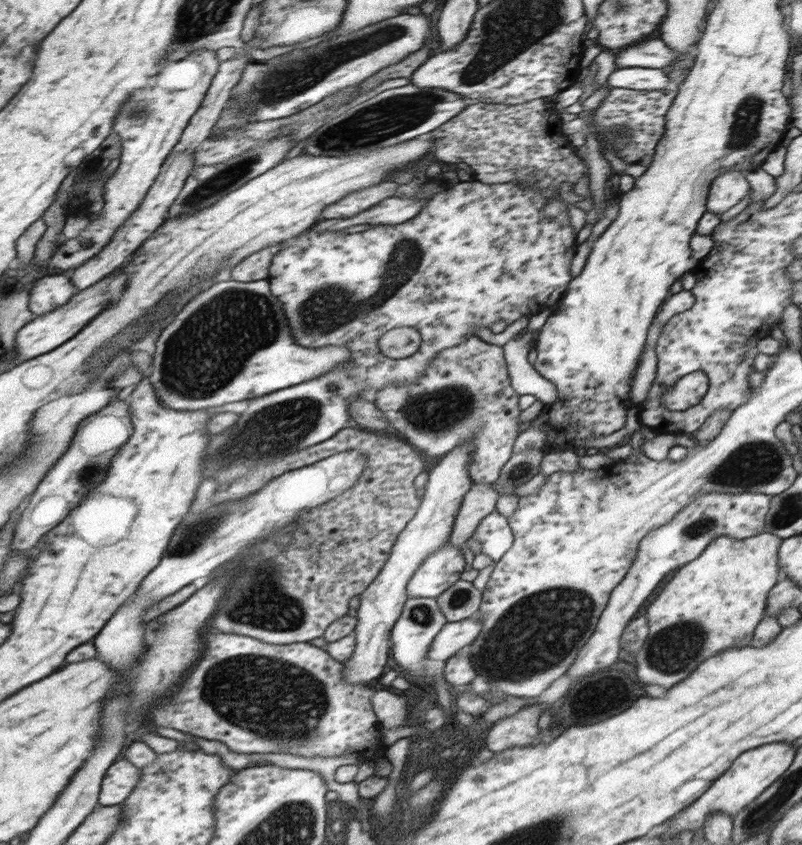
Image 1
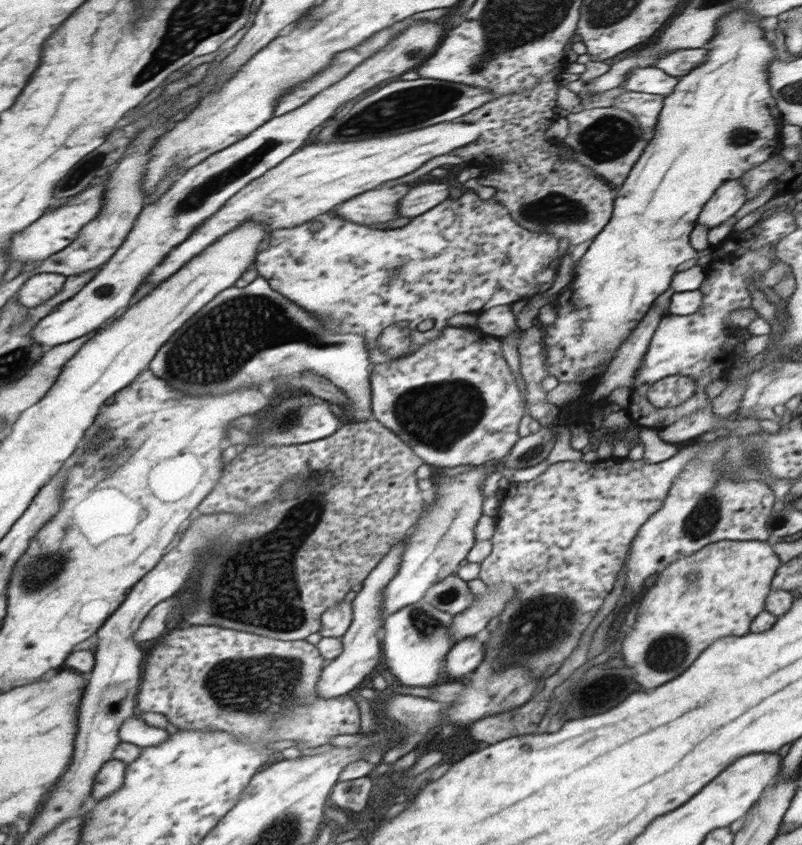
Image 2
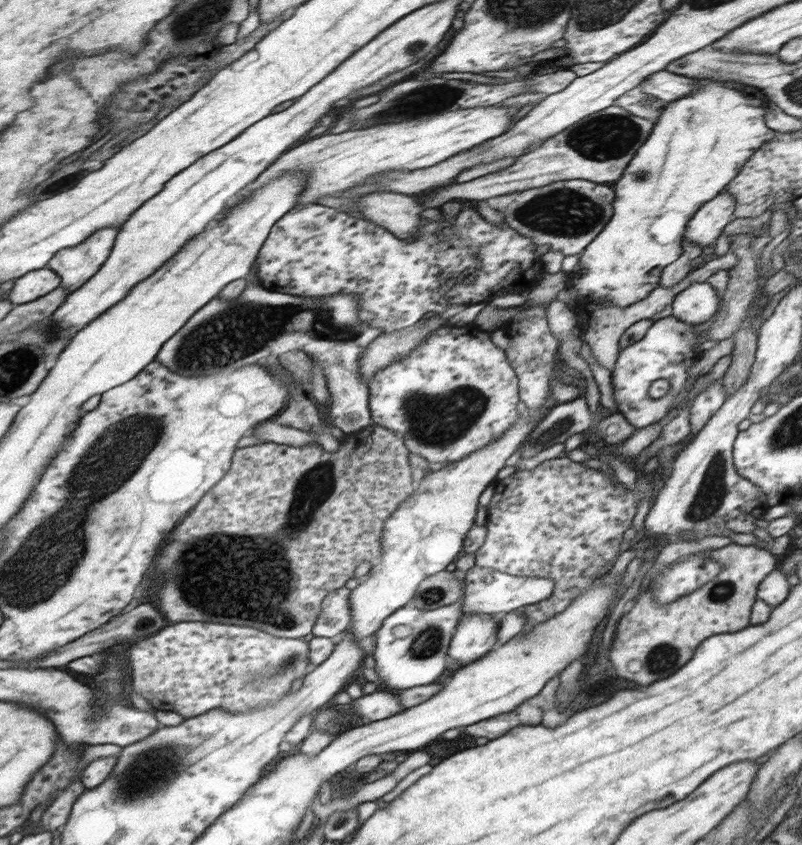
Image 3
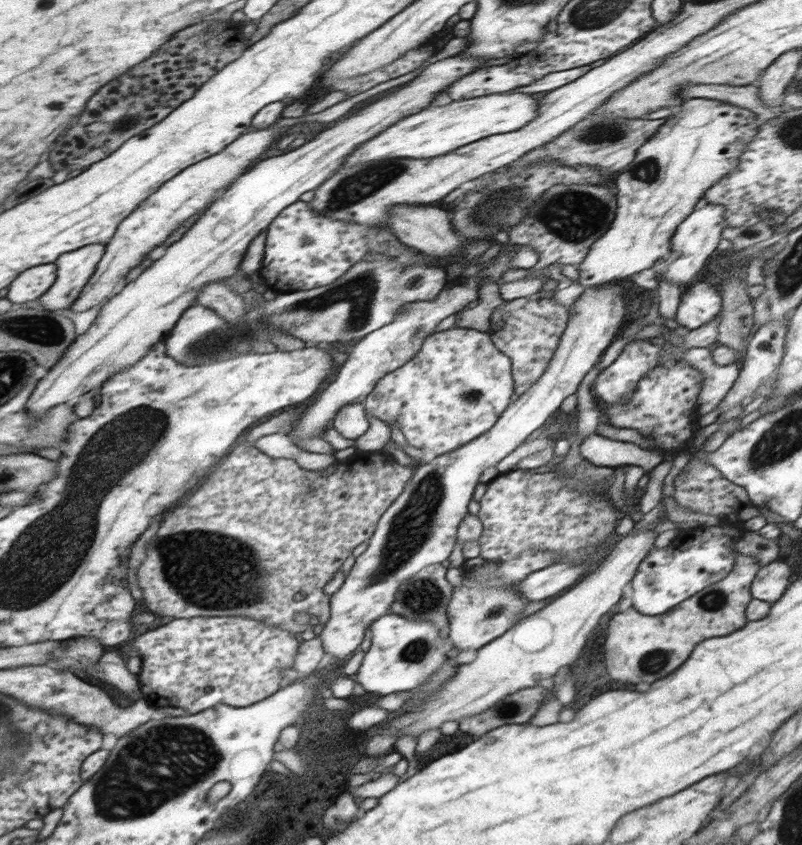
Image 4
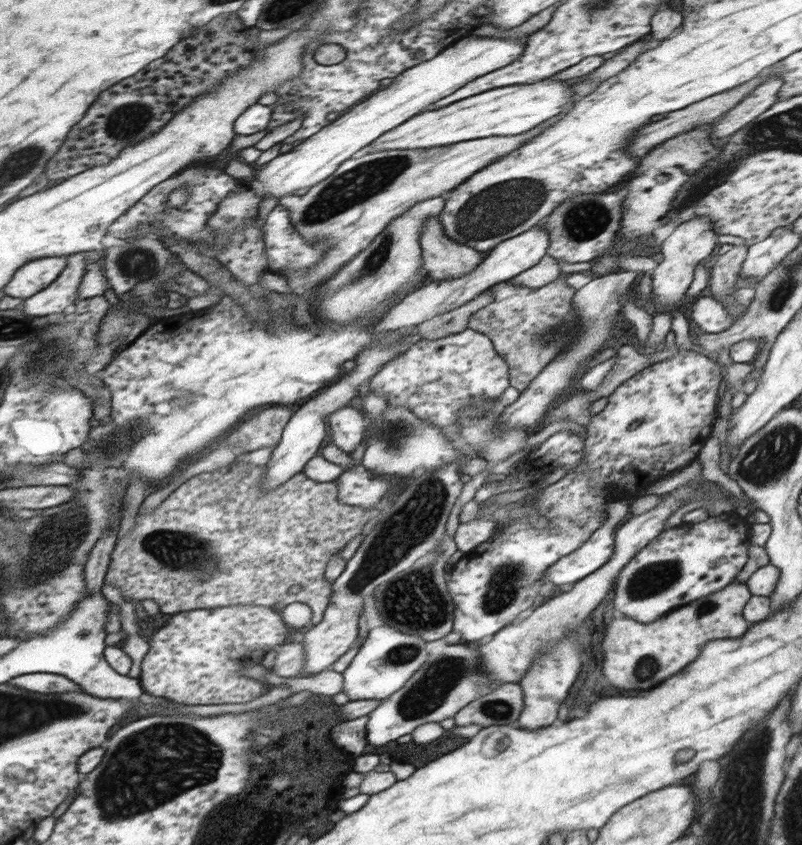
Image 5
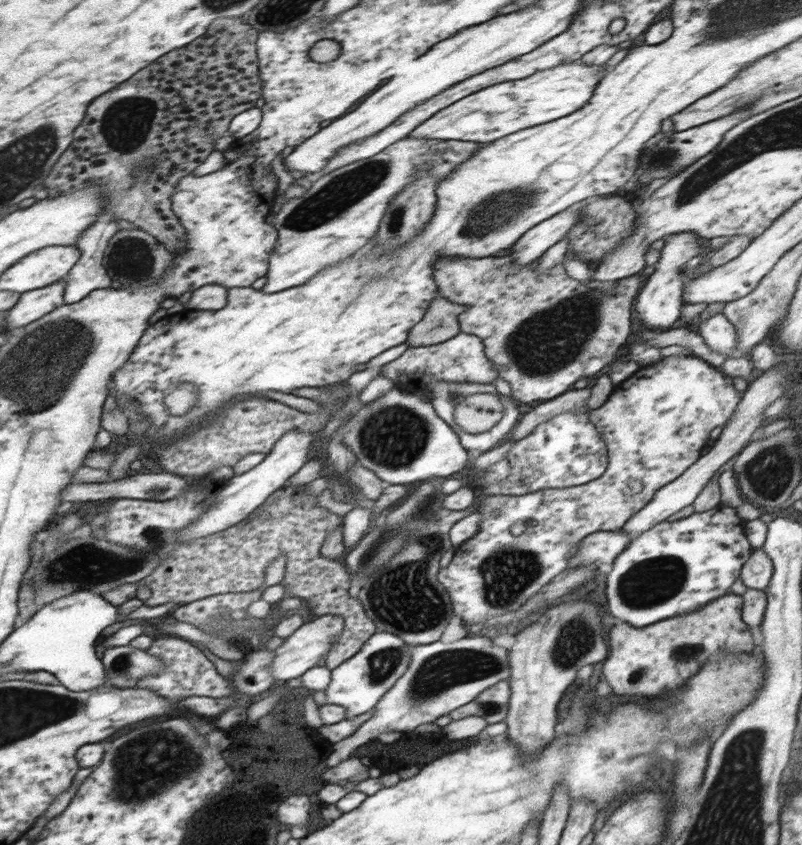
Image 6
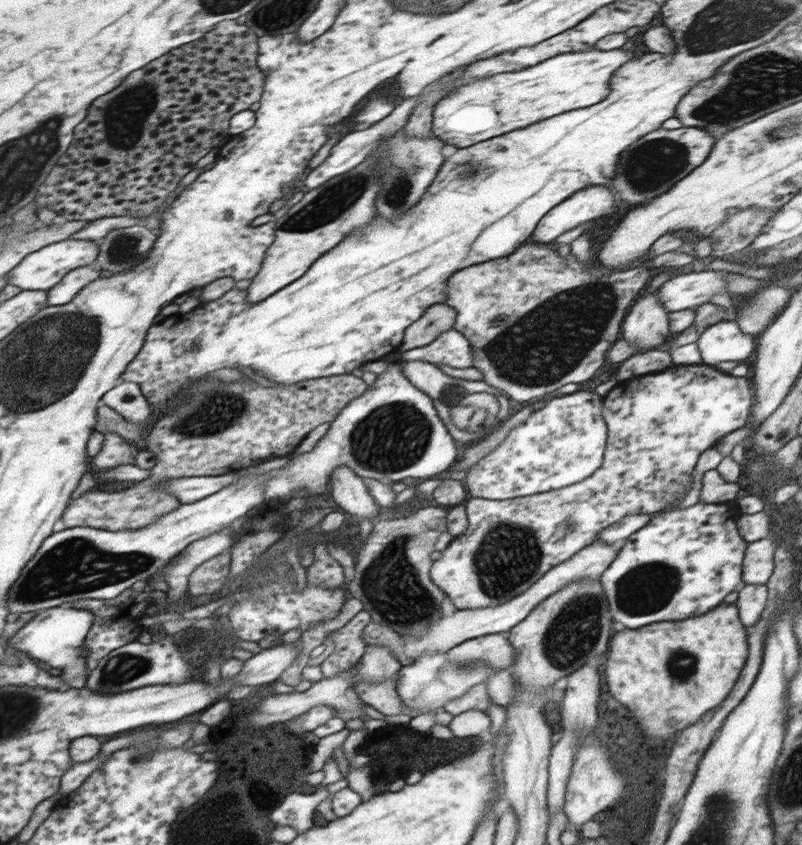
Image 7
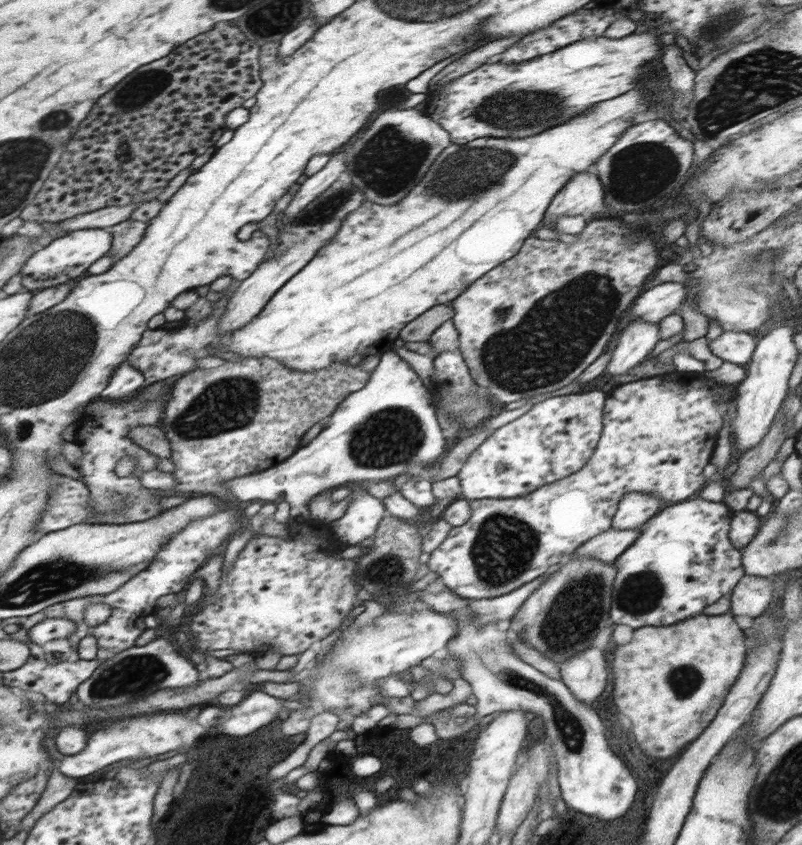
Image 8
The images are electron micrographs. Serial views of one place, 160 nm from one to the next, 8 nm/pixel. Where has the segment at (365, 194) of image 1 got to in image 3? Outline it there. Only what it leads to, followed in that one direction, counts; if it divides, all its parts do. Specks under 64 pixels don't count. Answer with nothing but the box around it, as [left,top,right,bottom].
[357,192,422,240]

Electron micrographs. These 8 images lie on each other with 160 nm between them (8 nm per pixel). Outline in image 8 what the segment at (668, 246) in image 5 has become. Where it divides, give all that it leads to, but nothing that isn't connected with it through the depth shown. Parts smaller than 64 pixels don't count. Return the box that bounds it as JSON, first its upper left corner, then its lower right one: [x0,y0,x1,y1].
[604,319,660,380]

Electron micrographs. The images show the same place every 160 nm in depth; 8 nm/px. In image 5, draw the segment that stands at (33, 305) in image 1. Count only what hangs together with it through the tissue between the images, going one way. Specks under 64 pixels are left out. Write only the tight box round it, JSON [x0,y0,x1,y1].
[3,256,67,298]

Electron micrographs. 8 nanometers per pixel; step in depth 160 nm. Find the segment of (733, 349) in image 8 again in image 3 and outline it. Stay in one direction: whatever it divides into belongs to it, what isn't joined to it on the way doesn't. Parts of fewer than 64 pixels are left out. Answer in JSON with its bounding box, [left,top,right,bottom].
[672,282,719,325]

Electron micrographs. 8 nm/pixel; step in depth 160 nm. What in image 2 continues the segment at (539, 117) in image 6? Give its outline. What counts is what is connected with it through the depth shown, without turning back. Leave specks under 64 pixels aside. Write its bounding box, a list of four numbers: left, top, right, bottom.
[128,121,478,305]

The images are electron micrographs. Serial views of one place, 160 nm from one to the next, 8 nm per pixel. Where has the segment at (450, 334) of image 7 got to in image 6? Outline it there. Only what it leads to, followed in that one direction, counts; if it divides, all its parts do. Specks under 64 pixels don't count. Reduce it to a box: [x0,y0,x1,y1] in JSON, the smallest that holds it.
[381,333,499,392]

